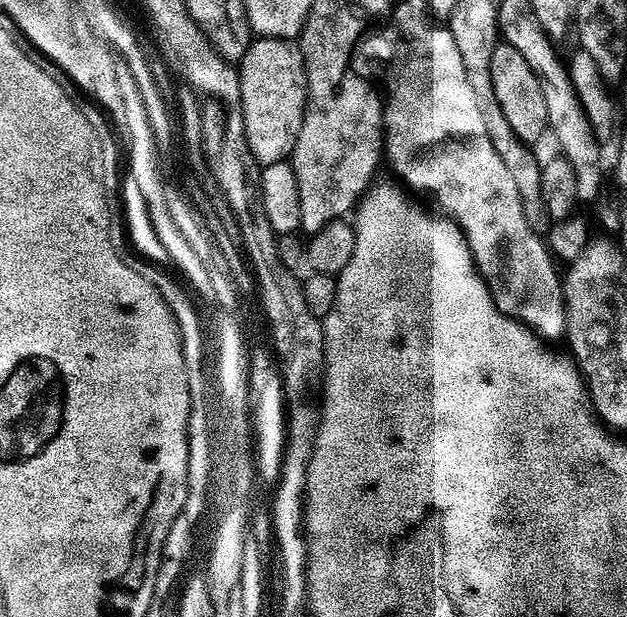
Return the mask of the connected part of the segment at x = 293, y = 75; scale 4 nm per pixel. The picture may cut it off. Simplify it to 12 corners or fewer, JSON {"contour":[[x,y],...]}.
{"contour":[[257,37],[239,59],[246,140],[291,155],[308,105],[304,54]]}

